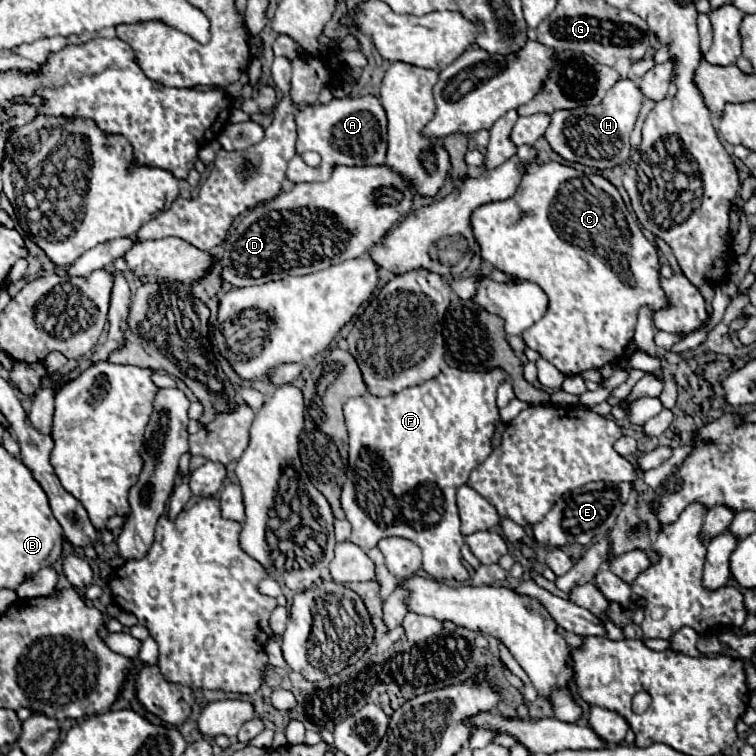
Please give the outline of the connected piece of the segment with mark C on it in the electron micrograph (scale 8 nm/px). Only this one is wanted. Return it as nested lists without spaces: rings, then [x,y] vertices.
[[[548,162],[548,164],[536,166],[534,170],[530,170],[530,172],[524,174],[524,178],[522,178],[522,182],[520,182],[520,186],[518,186],[518,190],[516,190],[516,194],[512,198],[480,206],[472,214],[472,230],[474,230],[474,236],[476,236],[476,242],[480,246],[480,254],[482,254],[484,262],[490,262],[494,268],[498,268],[498,270],[502,270],[502,272],[506,272],[510,276],[536,282],[548,294],[550,306],[548,306],[546,316],[540,322],[536,322],[532,328],[528,328],[522,334],[522,338],[524,338],[524,342],[526,342],[528,348],[540,352],[542,358],[546,358],[548,362],[552,362],[566,376],[580,374],[582,370],[588,370],[588,368],[600,368],[600,366],[604,366],[608,362],[618,360],[624,354],[624,348],[628,346],[628,342],[634,336],[638,308],[644,306],[644,304],[648,304],[652,310],[658,310],[658,308],[662,308],[662,306],[668,304],[668,300],[666,300],[666,296],[664,296],[664,292],[660,288],[660,280],[658,280],[658,268],[660,268],[658,266],[658,252],[652,246],[652,242],[648,242],[646,236],[642,234],[636,216],[626,210],[626,204],[624,204],[620,192],[616,190],[616,186],[612,182],[608,182],[604,176],[598,176],[598,174],[578,176],[574,172],[574,168],[568,168],[566,164],[560,164],[560,162]]]

